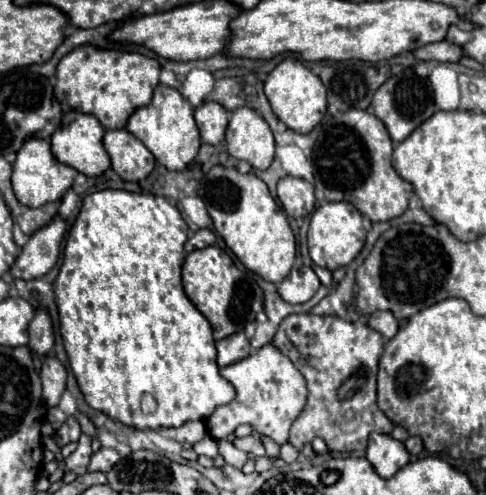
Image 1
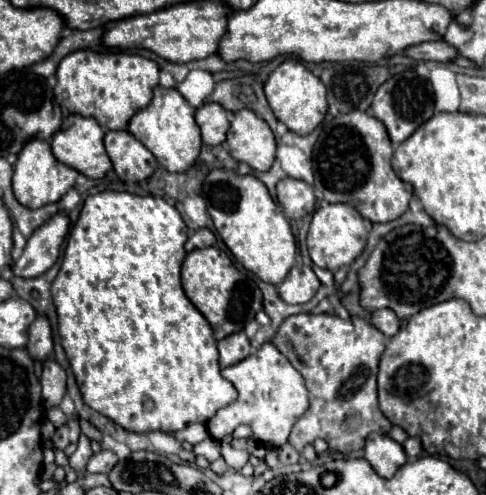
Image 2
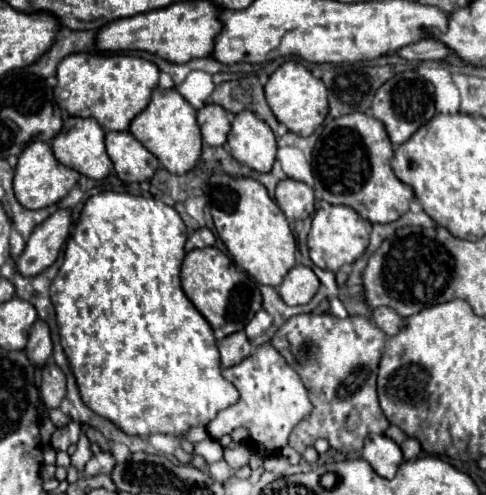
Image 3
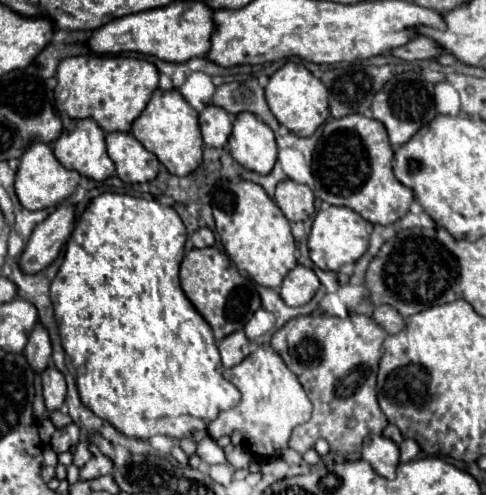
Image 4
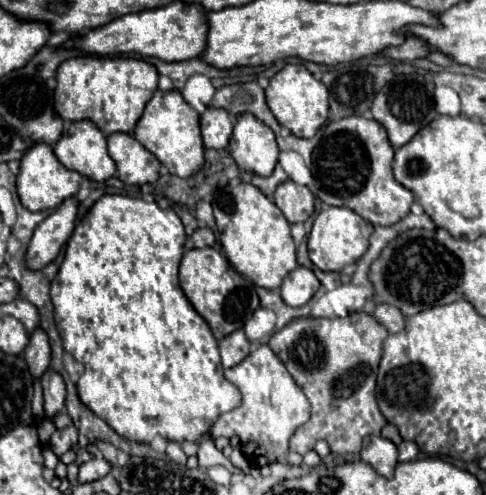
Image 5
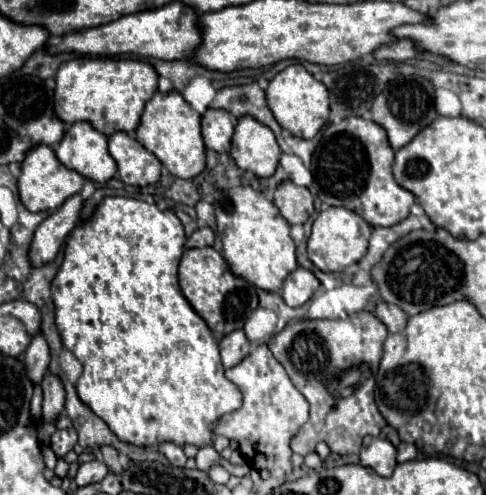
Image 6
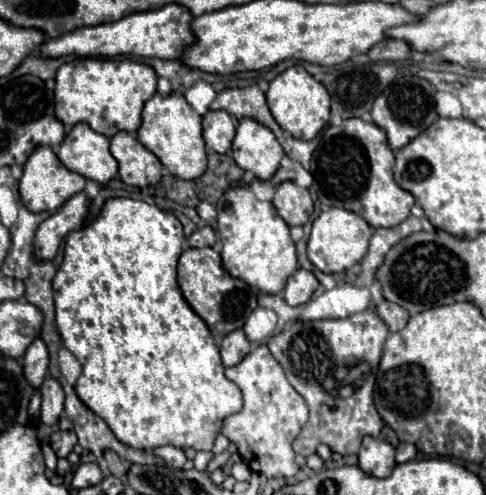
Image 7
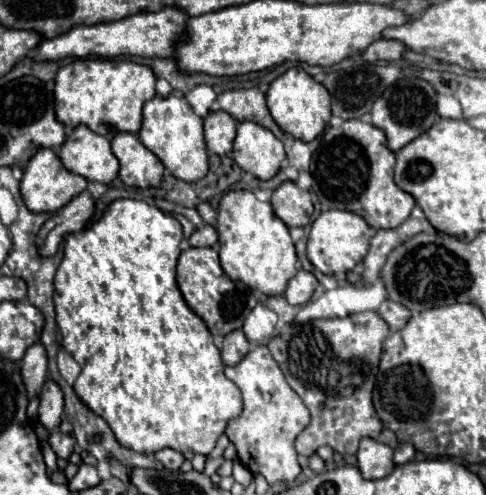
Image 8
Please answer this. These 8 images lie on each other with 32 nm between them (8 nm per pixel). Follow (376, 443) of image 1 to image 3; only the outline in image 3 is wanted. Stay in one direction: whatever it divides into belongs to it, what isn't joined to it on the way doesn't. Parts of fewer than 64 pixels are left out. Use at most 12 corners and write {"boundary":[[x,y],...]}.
{"boundary":[[384,434],[364,440],[362,458],[384,478],[402,460],[400,446]]}

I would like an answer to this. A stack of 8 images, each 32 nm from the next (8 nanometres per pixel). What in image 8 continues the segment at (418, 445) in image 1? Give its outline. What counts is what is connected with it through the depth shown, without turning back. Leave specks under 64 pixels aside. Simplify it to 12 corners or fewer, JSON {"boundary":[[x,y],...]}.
{"boundary":[[398,444],[394,462],[406,464],[414,458],[412,444]]}

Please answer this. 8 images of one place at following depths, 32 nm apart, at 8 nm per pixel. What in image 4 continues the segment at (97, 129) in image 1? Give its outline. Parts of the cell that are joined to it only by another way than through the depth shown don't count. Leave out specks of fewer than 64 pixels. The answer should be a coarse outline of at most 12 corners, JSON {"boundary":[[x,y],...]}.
{"boundary":[[90,118],[66,120],[52,144],[66,168],[92,180],[114,174],[106,134]]}

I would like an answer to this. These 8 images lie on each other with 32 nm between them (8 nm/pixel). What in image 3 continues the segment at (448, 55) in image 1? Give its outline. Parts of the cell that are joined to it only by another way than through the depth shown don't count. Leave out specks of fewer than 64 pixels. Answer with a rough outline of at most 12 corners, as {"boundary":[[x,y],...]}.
{"boundary":[[422,38],[396,54],[406,60],[442,60],[450,50],[434,38]]}

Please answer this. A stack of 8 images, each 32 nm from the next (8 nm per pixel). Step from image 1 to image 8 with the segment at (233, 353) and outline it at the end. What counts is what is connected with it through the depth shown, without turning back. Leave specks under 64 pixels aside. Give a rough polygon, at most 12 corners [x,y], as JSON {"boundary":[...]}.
{"boundary":[[242,330],[224,338],[222,360],[238,364],[250,350]]}

